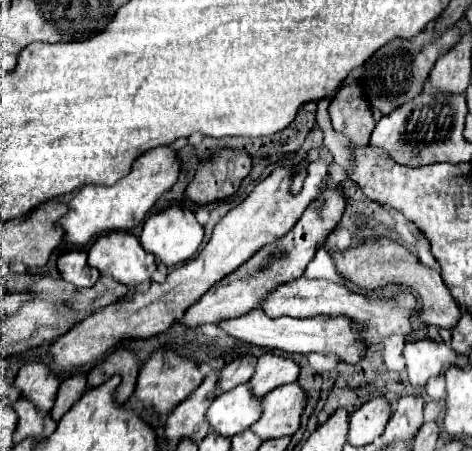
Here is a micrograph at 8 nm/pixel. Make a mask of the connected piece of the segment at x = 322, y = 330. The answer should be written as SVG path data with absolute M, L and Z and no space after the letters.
M252 310L248 314L244 314L242 318L232 318L232 320L224 320L220 322L222 330L242 342L248 344L256 344L256 346L264 346L270 350L284 350L284 352L298 352L298 354L334 354L340 358L340 362L346 364L356 364L362 356L362 348L364 348L364 340L360 338L360 330L356 328L356 324L352 324L352 320L340 316L340 318L290 318L290 316L282 316L282 318L268 318L264 316L264 312L260 310Z

